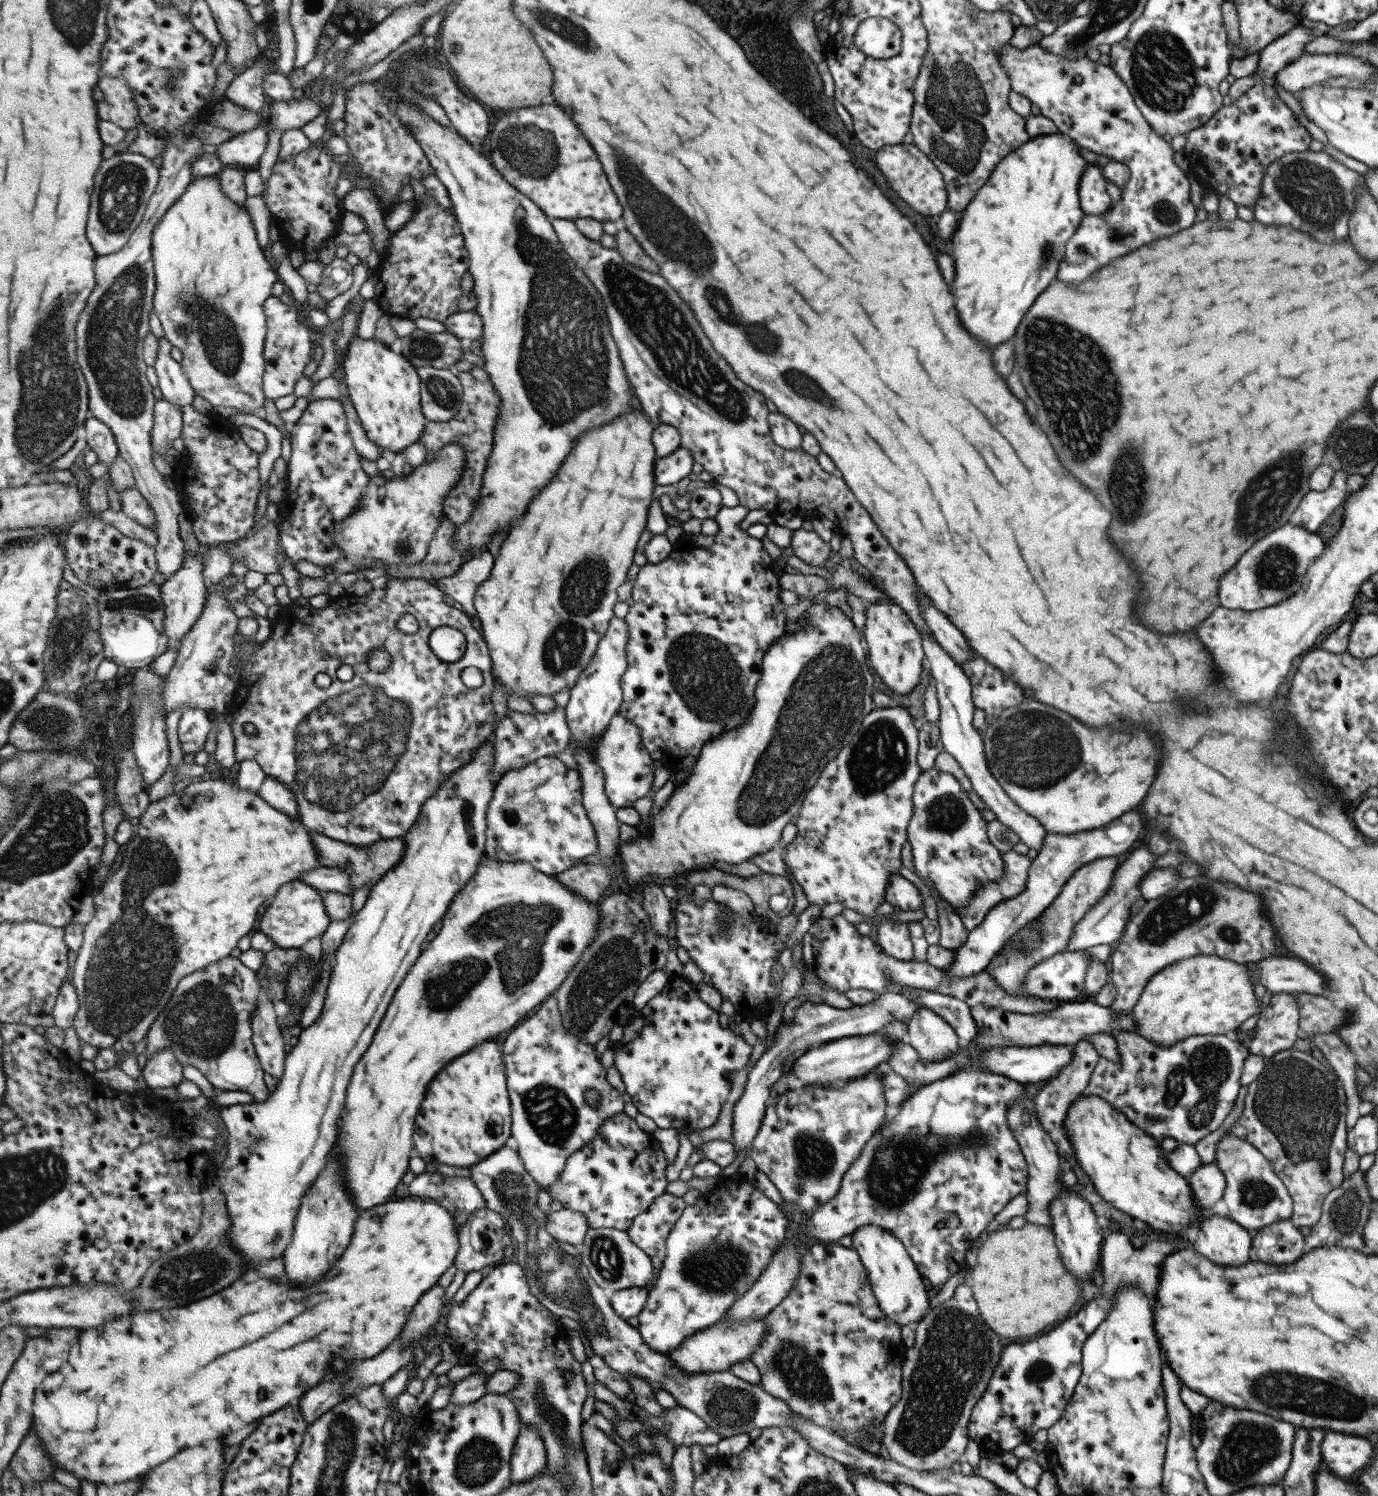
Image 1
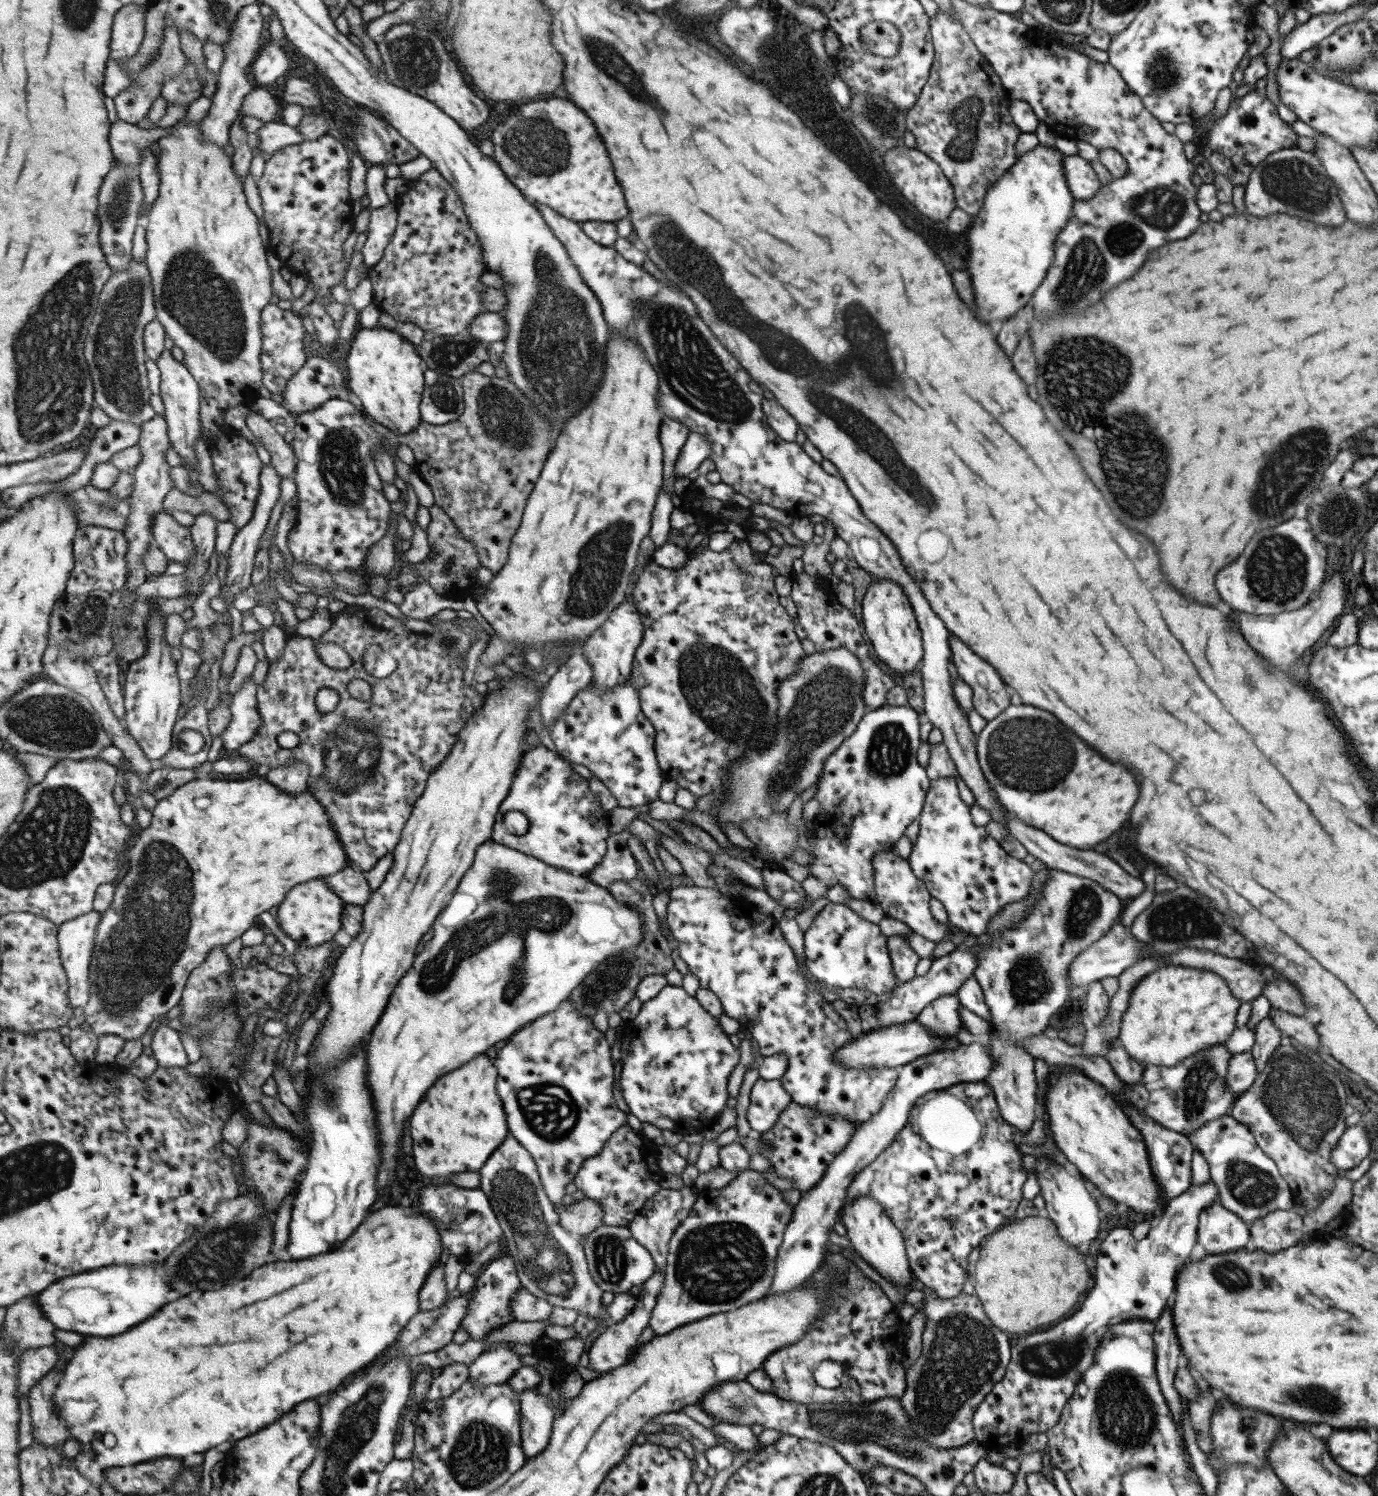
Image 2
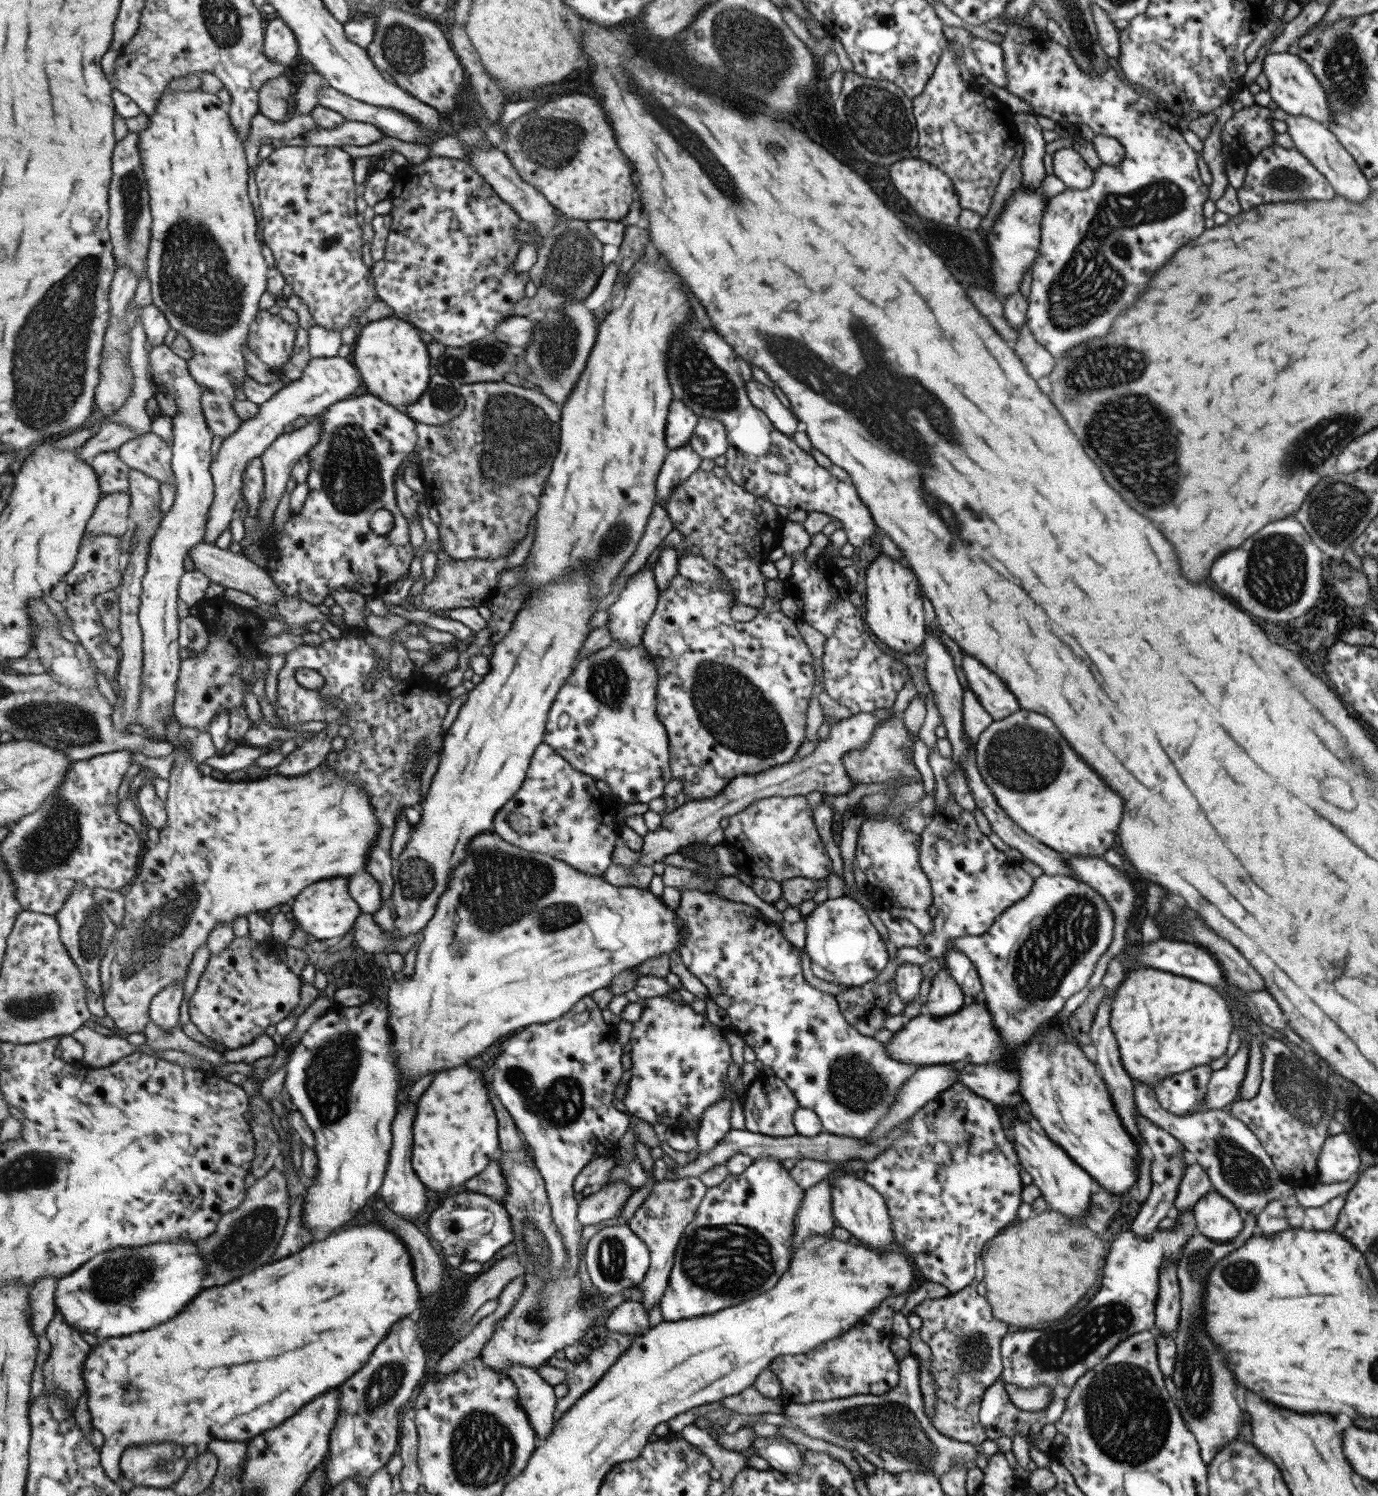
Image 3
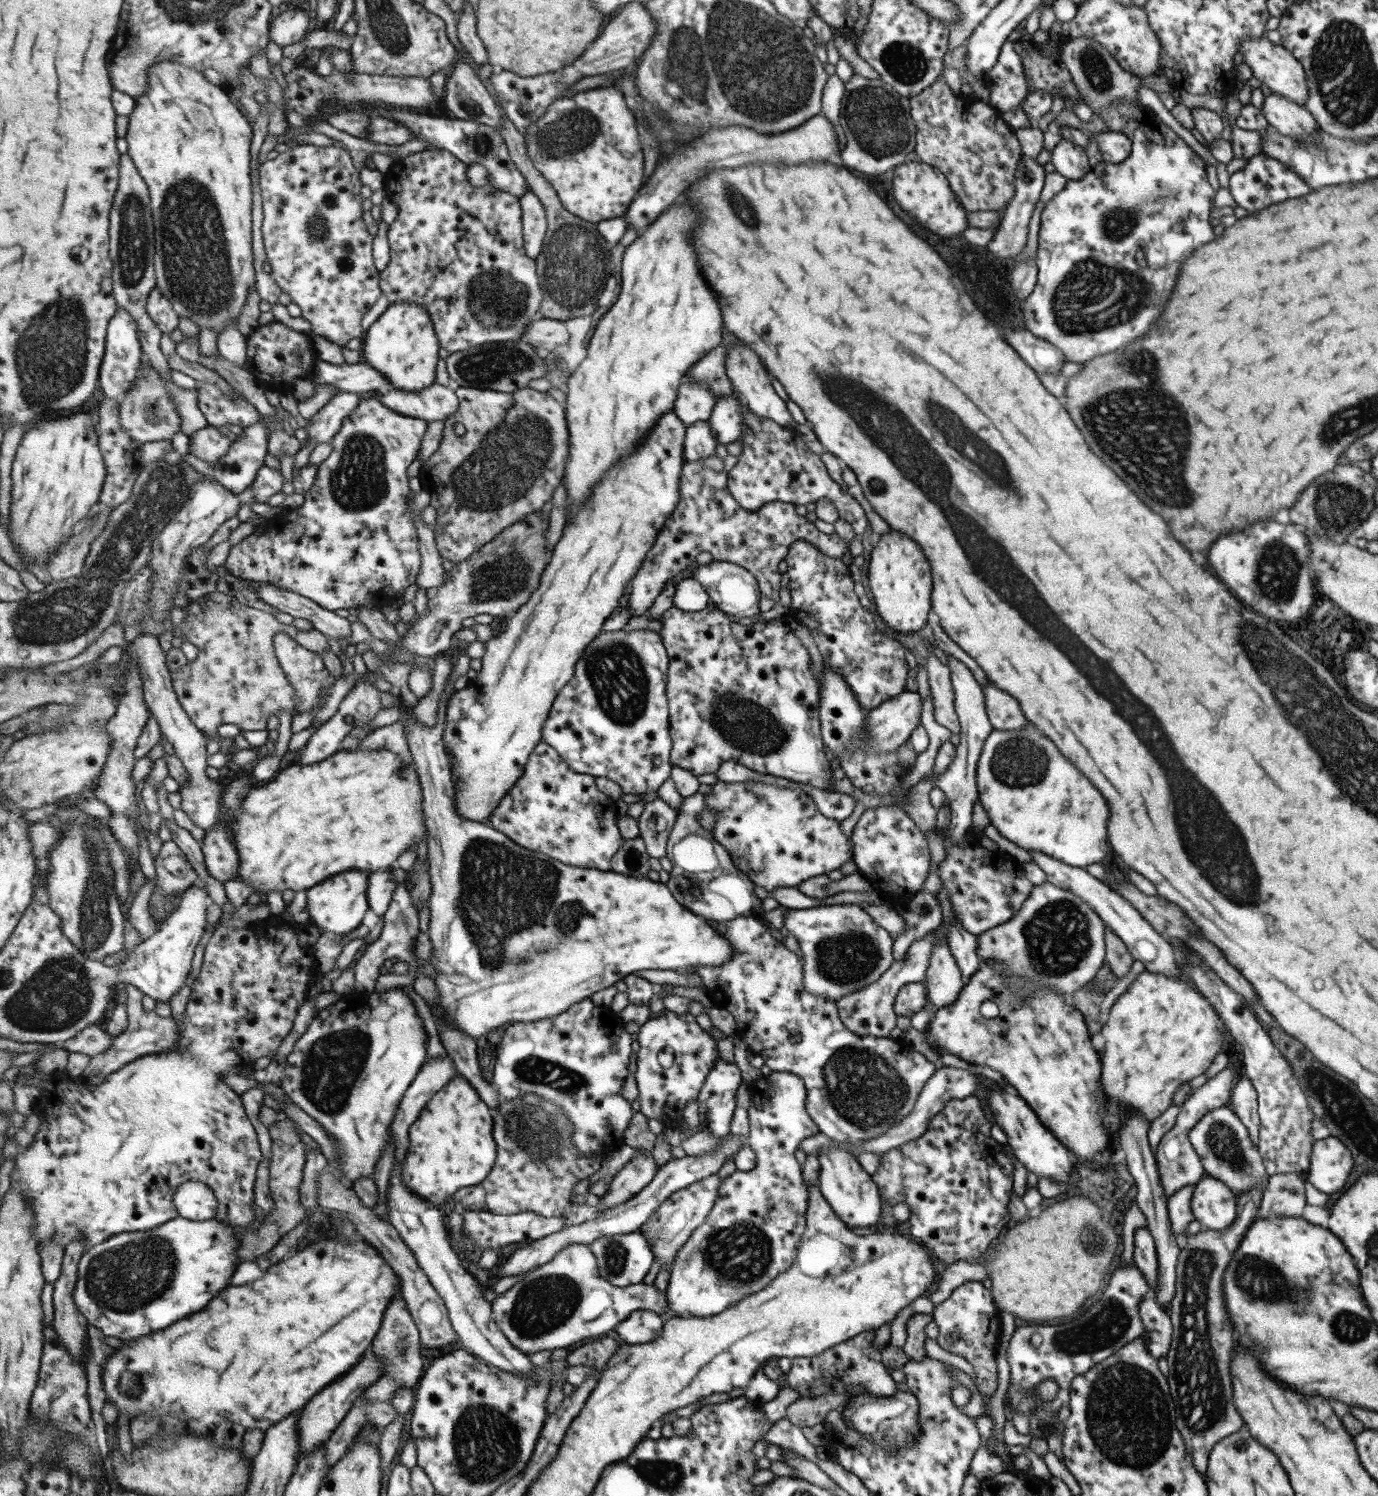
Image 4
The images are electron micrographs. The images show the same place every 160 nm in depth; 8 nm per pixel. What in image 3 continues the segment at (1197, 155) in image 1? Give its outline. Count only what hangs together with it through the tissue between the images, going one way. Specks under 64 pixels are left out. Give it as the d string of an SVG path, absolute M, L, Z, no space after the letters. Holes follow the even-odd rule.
M1253 103L1249 107L1236 106L1230 114L1231 118L1221 128L1221 145L1229 149L1230 163L1237 166L1247 166L1261 150L1272 146L1275 132L1271 128L1271 113L1267 107Z

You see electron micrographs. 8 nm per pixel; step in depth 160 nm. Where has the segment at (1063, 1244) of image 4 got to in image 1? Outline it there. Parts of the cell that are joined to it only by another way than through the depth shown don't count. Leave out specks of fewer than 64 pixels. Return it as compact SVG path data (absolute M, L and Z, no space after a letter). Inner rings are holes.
M1025 1223L1017 1229L995 1230L981 1239L977 1249L976 1263L968 1272L968 1284L973 1300L977 1302L983 1322L1001 1338L1021 1338L1045 1333L1045 1328L1055 1326L1055 1322L1065 1320L1067 1312L1077 1302L1076 1278L1061 1264L1054 1245L1054 1234L1049 1228L1033 1223Z

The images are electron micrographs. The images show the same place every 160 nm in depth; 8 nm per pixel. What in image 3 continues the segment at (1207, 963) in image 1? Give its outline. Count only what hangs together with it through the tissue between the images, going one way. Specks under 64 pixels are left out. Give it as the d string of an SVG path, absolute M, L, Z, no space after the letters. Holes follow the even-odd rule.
M1153 968L1128 970L1110 1001L1110 1027L1117 1041L1120 1061L1133 1082L1153 1090L1155 1083L1190 1068L1209 1065L1227 1048L1231 1034L1231 1012L1227 1002L1209 985Z

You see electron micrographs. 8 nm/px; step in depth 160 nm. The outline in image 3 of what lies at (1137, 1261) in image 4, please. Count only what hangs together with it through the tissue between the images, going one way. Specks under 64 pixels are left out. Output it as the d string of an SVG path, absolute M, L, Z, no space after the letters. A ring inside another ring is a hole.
M1138 1113L1135 1116L1135 1121L1137 1121L1137 1130L1140 1137L1151 1151L1150 1189L1148 1196L1140 1205L1137 1216L1133 1219L1130 1231L1147 1240L1151 1239L1150 1236L1157 1230L1157 1224L1165 1218L1169 1208L1174 1206L1174 1198L1185 1168L1183 1160L1181 1160L1181 1150L1183 1149L1179 1141L1175 1140L1159 1126L1153 1125L1153 1122L1147 1121L1147 1118L1141 1117Z

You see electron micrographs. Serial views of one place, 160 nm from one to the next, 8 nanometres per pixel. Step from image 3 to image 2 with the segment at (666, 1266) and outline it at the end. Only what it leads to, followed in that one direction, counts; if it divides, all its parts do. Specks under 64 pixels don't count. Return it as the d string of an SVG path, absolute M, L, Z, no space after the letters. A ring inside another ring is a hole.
M683 1186L681 1189L658 1190L645 1201L640 1208L639 1213L629 1222L627 1226L631 1235L641 1246L645 1247L652 1255L655 1267L665 1268L666 1256L668 1251L668 1242L672 1237L673 1231L687 1218L689 1210L692 1210L692 1204L701 1192L694 1186ZM654 1269L654 1273L651 1278L643 1282L640 1286L643 1287L642 1291L639 1291L635 1295L634 1307L631 1312L616 1323L611 1323L601 1330L600 1336L594 1341L590 1350L587 1352L589 1358L589 1366L592 1370L601 1373L621 1366L627 1361L627 1356L631 1352L631 1348L636 1346L637 1338L641 1334L641 1330L648 1326L648 1320L650 1317L651 1309L655 1304L655 1299L660 1292L660 1288L664 1279L663 1271L660 1273Z

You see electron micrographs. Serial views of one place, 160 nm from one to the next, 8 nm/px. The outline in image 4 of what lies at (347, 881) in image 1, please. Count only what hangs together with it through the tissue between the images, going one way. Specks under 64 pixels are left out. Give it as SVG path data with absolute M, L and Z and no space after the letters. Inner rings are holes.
M392 869L375 871L369 876L368 901L370 908L378 916L383 917L387 912L397 885L399 883Z

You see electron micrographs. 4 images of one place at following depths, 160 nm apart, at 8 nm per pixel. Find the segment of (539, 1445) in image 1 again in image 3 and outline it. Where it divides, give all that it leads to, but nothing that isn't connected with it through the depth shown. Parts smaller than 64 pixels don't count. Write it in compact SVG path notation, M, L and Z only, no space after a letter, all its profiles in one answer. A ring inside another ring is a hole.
M512 1364L507 1376L518 1386L520 1402L529 1415L532 1427L540 1441L550 1437L556 1423L558 1399L553 1385L549 1384L536 1367Z

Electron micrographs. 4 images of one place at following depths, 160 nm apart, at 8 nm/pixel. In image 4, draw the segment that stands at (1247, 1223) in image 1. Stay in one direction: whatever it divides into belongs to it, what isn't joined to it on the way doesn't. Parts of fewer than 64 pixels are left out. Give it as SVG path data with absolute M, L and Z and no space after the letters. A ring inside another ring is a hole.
M1225 1106L1207 1112L1187 1131L1186 1138L1199 1157L1204 1175L1221 1181L1235 1196L1248 1192L1254 1186L1258 1186L1261 1191L1266 1188L1269 1176L1260 1161L1259 1152L1251 1144L1245 1126Z

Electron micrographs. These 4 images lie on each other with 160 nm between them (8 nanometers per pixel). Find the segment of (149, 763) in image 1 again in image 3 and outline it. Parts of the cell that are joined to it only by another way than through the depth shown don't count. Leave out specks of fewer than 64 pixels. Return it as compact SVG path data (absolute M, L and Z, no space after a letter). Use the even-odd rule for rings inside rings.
M171 346L154 347L150 355L151 370L164 382L169 394L177 401L178 411L172 419L172 467L178 489L173 508L165 514L161 526L151 542L148 571L144 576L140 624L144 632L145 670L141 689L138 724L147 731L166 740L170 716L174 716L178 681L181 673L180 620L177 612L180 580L185 572L185 560L190 550L204 541L206 522L216 497L216 485L212 475L211 444L214 434L202 406L202 388L188 369L188 361L181 358Z

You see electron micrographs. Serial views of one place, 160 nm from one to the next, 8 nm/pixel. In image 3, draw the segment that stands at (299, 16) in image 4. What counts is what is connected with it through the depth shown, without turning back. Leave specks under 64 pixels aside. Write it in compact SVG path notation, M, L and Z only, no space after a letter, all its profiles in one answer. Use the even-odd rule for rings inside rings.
M277 16L266 24L265 54L269 60L289 66L300 55L297 37L293 29Z

